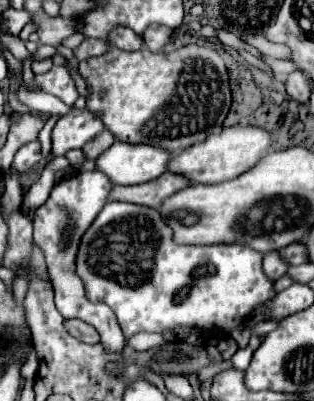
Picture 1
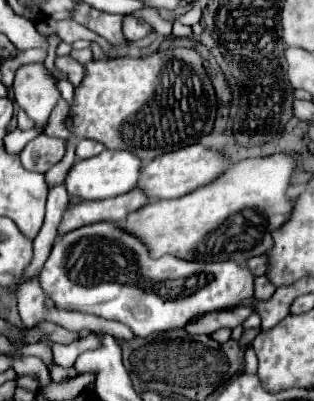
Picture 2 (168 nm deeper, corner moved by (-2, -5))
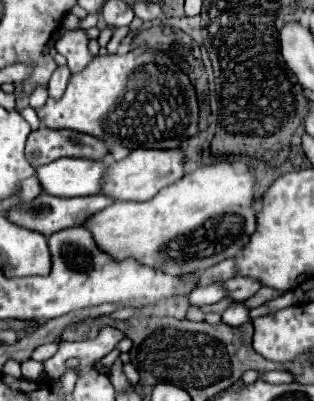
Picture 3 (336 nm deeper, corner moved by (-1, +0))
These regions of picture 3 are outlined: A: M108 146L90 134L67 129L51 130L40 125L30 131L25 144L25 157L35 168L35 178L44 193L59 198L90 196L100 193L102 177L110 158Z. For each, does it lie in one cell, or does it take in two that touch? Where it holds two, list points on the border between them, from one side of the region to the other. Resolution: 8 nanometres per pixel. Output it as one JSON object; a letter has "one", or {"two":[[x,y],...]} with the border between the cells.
{"A":{"two":[[106,160],[61,157],[35,169]]}}

